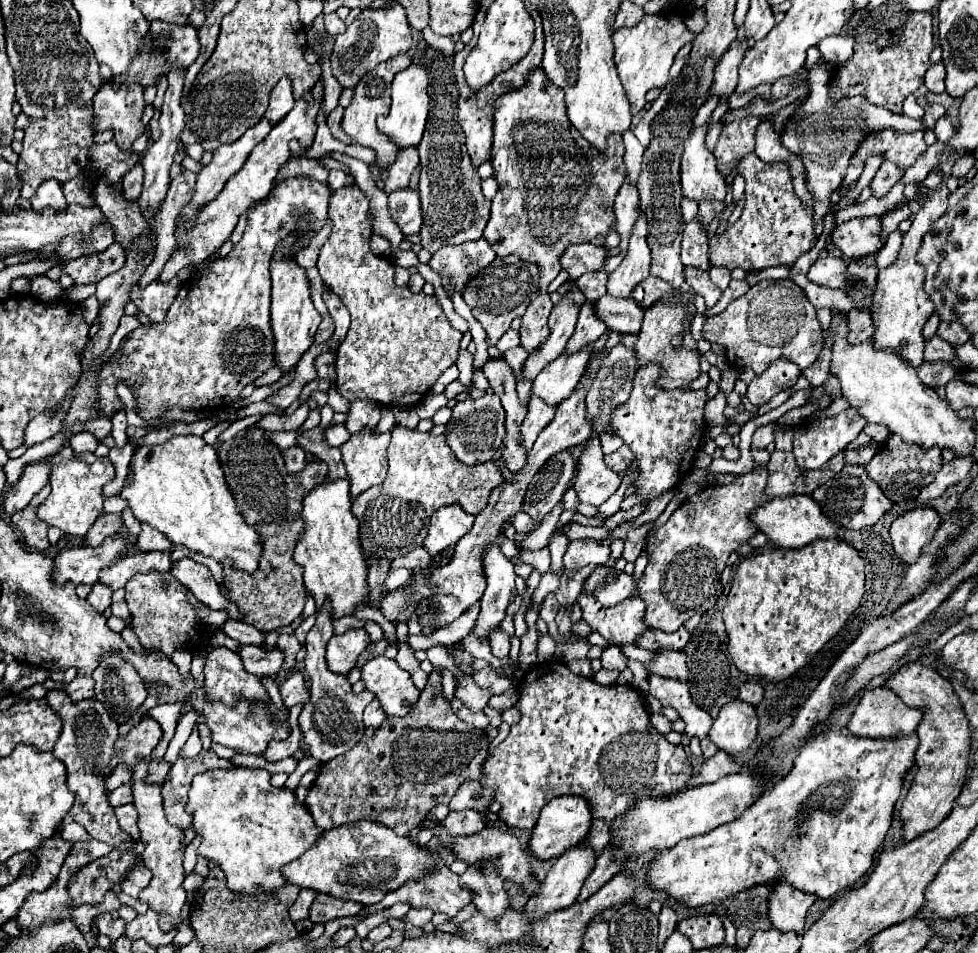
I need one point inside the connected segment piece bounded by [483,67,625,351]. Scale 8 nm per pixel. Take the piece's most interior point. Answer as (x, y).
(555, 189)

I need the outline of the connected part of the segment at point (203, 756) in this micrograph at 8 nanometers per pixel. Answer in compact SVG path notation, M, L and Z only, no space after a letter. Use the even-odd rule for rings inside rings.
M201 751L197 757L179 757L177 763L169 769L169 775L163 783L163 803L165 817L171 825L179 829L191 829L191 813L187 813L187 793L191 789L191 781L197 773L205 773L211 769L235 769L237 765L231 759L221 759L213 751Z

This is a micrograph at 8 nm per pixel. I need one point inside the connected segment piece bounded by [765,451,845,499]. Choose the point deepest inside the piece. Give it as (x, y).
(785, 478)

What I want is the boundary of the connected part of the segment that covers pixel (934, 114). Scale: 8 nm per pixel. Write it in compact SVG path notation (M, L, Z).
M941 105L941 110L928 110L928 112L925 112L924 118L923 118L923 126L925 127L925 130L934 129L934 126L939 118L944 116L946 113L946 110Z

